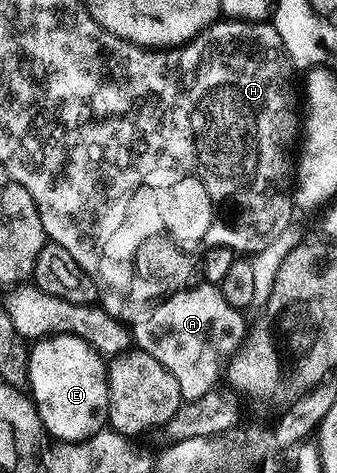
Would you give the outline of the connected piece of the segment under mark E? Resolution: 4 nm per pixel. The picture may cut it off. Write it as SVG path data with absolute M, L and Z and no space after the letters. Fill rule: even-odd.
M79 336L45 337L30 348L29 395L38 408L42 427L58 442L86 440L107 427L107 361Z

